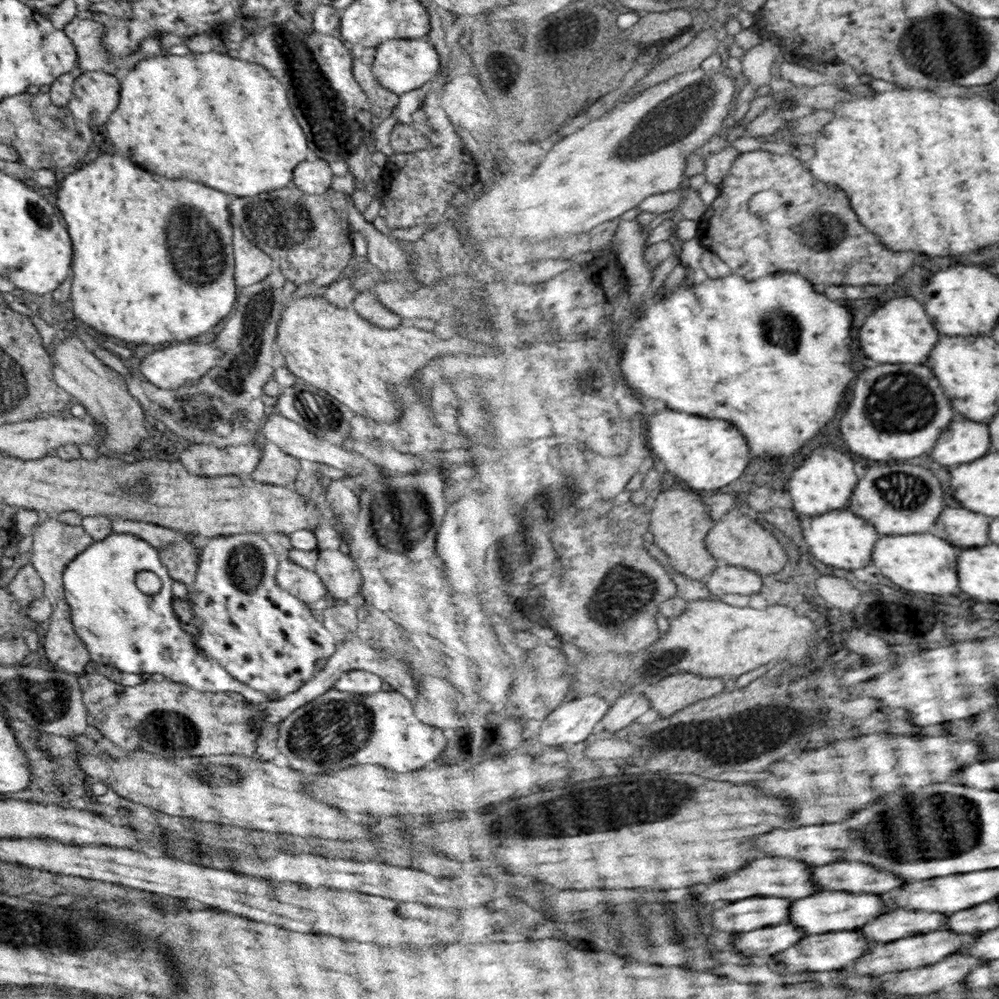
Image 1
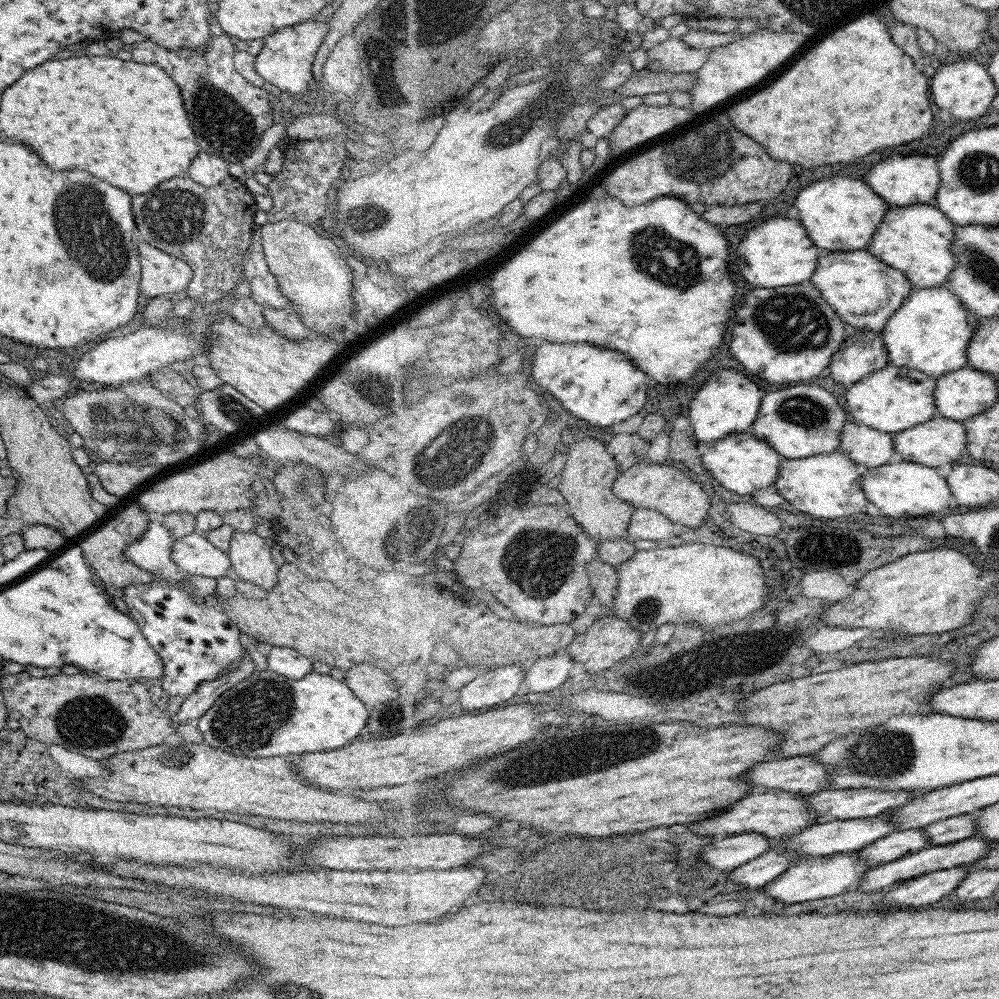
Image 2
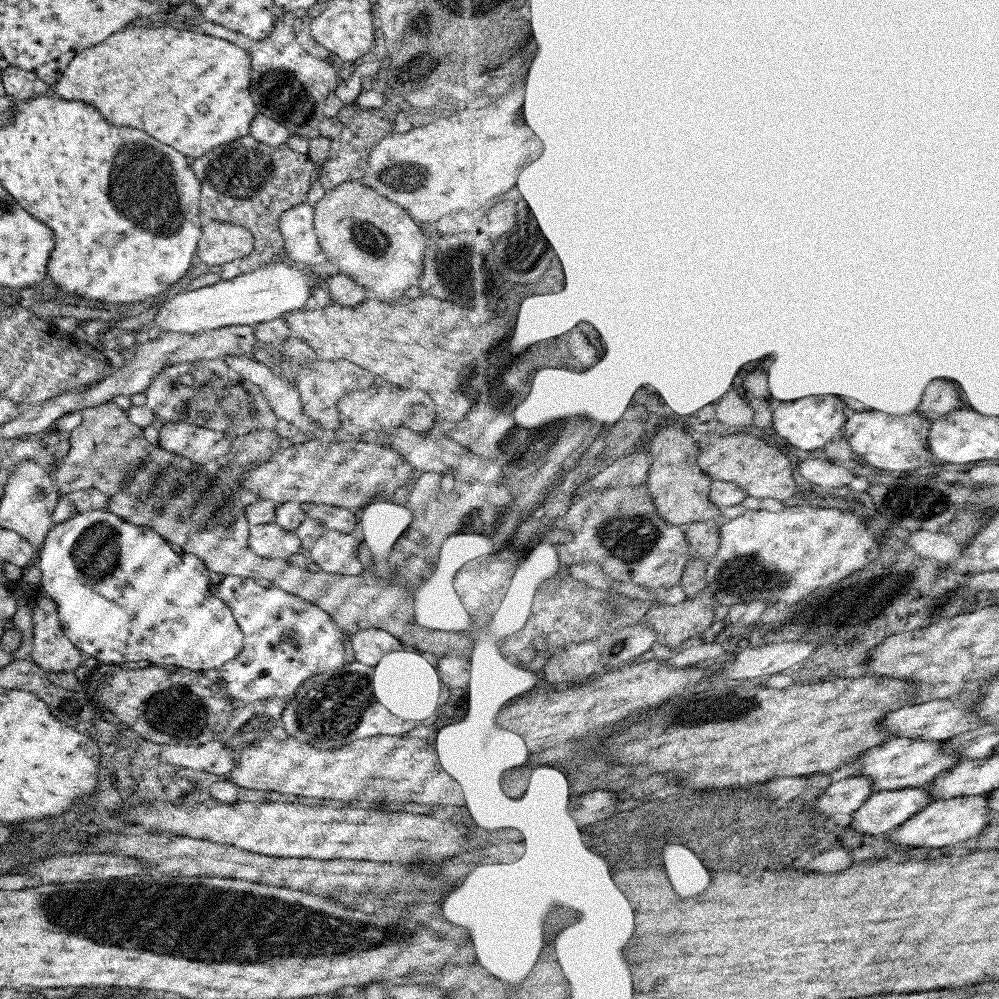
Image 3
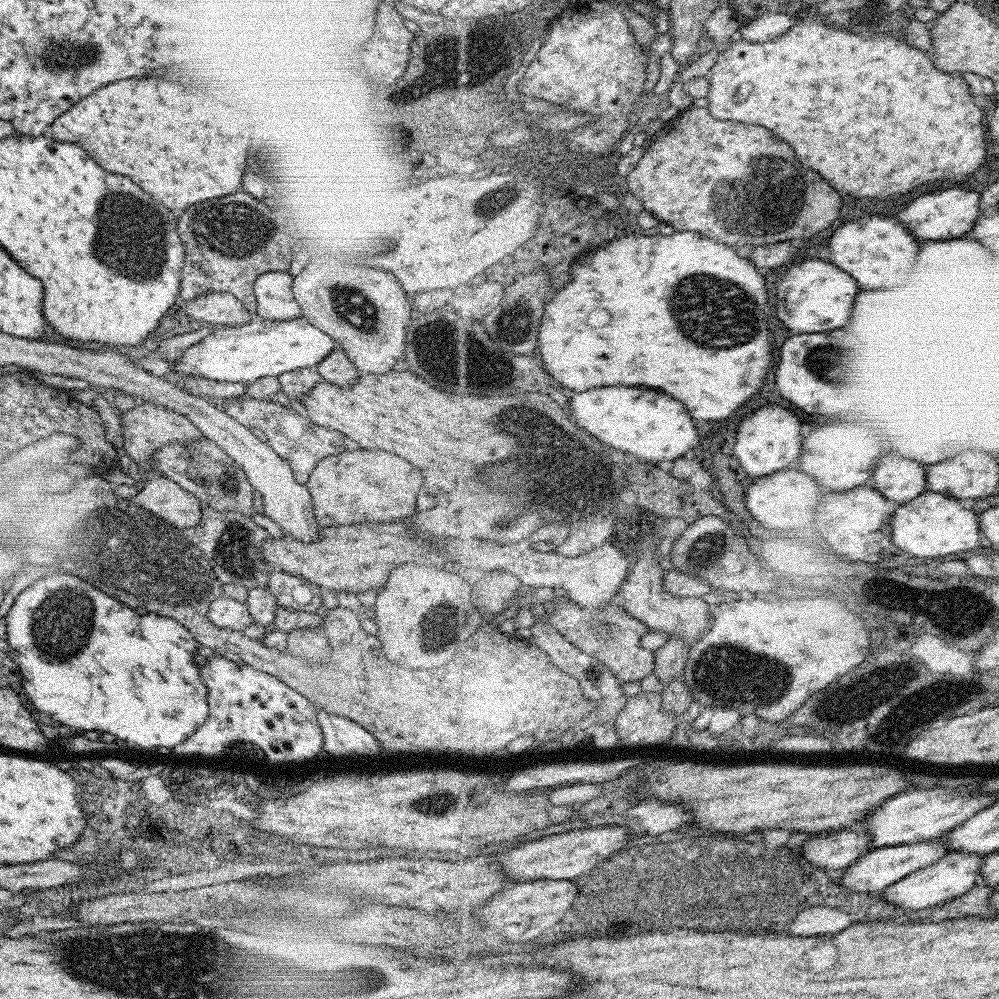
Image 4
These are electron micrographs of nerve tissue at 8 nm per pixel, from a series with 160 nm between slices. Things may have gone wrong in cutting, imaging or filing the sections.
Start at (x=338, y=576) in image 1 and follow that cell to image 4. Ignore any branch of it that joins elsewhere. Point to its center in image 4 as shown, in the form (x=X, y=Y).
(x=312, y=646)

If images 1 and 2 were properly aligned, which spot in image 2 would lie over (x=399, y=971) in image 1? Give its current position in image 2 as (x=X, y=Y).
(x=350, y=941)

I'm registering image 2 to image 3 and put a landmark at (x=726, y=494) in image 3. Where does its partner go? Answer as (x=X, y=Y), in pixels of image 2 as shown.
(x=645, y=529)

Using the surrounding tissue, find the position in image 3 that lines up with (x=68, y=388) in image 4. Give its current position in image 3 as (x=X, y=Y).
(x=86, y=332)

